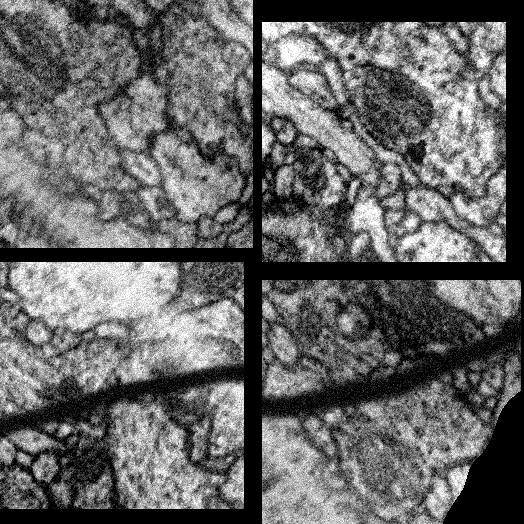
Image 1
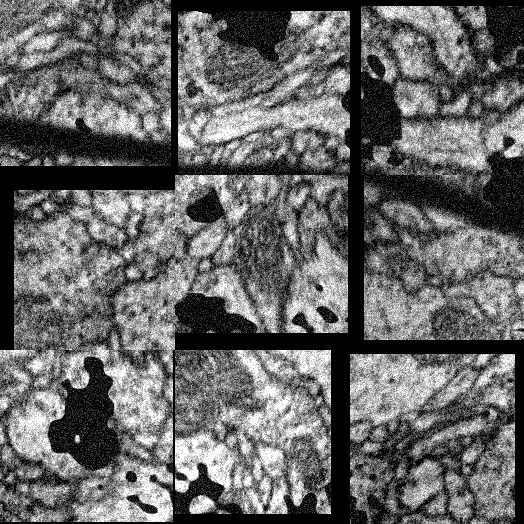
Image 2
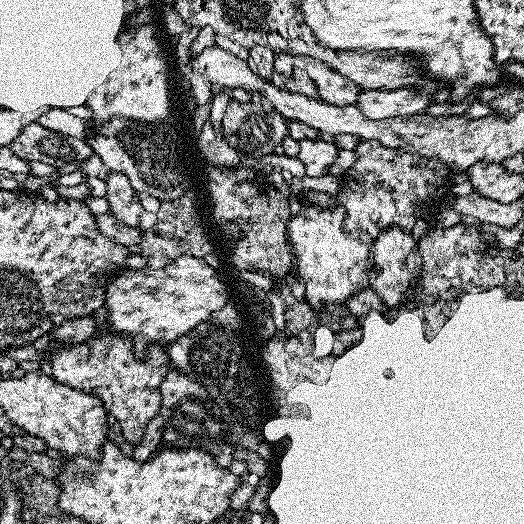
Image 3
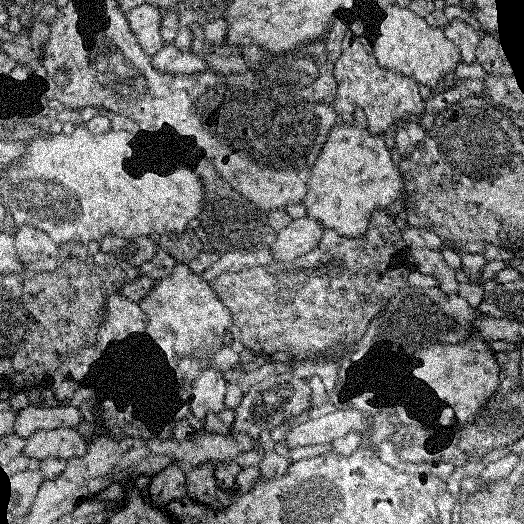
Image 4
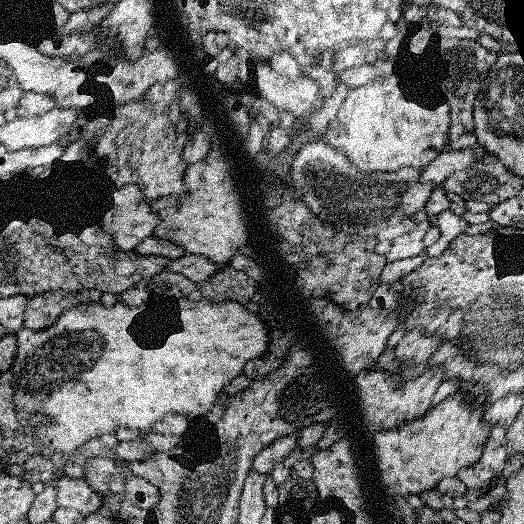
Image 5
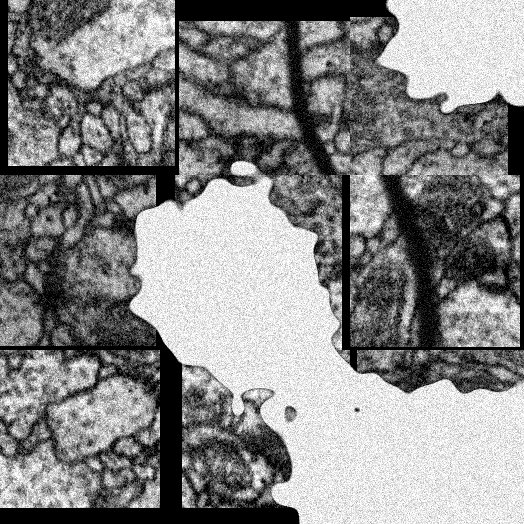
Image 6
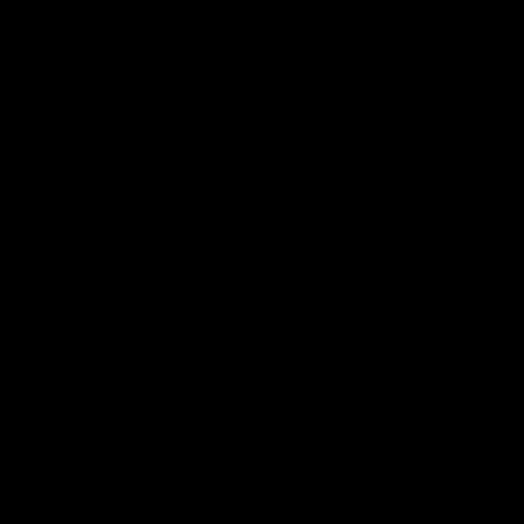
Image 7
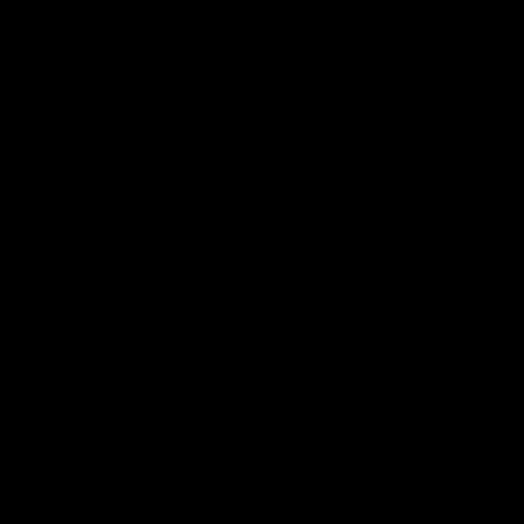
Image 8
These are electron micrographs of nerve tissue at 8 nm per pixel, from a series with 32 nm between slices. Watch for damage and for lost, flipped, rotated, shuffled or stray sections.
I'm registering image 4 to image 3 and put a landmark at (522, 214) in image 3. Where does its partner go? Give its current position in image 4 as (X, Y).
(20, 425)

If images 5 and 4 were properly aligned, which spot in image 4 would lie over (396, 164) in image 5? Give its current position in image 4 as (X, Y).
(444, 346)

